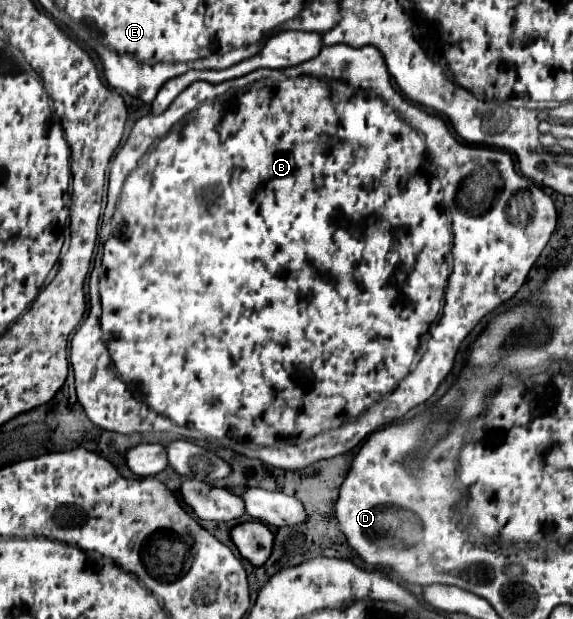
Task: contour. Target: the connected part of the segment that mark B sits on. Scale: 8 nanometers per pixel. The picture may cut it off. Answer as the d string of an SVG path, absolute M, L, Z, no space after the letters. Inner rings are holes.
M335 44L335 46L323 46L319 56L303 62L297 66L297 72L301 74L307 74L307 76L281 76L277 78L271 70L257 70L257 72L251 72L243 78L235 78L235 80L225 80L221 84L209 84L209 82L193 82L189 88L185 88L181 92L181 96L177 96L173 100L173 104L159 116L155 114L149 114L149 116L143 116L135 122L127 142L117 150L117 154L113 158L113 164L111 164L111 172L109 172L109 200L107 200L106 208L103 214L103 220L111 221L111 234L107 238L107 242L103 244L103 270L105 270L105 276L99 284L91 284L89 286L89 314L85 318L85 322L81 324L81 328L75 332L73 340L71 340L71 366L73 366L73 372L75 372L75 384L77 384L77 398L79 398L79 404L85 408L89 420L103 428L103 430L111 430L111 432L119 432L119 434L131 434L131 432L167 432L167 430L177 430L175 424L179 426L189 426L189 428L195 428L199 430L205 438L209 440L221 440L221 442L231 442L233 446L243 442L243 444L249 444L249 446L275 446L275 444L283 444L283 442L297 442L297 440L303 440L299 444L287 444L287 448L265 448L265 452L259 452L259 448L255 448L255 458L259 458L261 462L269 464L269 466L275 466L275 468L283 468L283 470L299 470L299 468L305 468L317 460L323 460L323 458L333 458L333 456L339 456L357 448L359 444L363 444L373 432L377 432L379 428L403 418L411 408L427 402L435 390L439 388L439 384L443 382L443 378L451 372L453 364L455 364L455 356L459 352L459 346L461 342L467 338L467 334L479 324L479 320L489 314L493 308L501 306L505 300L509 300L525 282L531 266L535 264L535 260L539 258L541 250L545 248L545 244L549 242L553 230L555 230L555 224L557 224L557 210L555 210L555 204L553 200L537 186L533 184L531 180L527 180L525 176L517 176L515 172L515 166L513 166L513 156L505 150L489 150L489 148L481 148L481 146L467 146L463 142L457 142L457 138L451 134L447 122L439 116L433 116L433 114L427 114L425 110L421 110L419 106L411 104L409 100L401 98L399 92L391 86L391 76L387 72L387 66L385 66L385 60L381 56L381 52L373 46L363 46L363 48L351 48L347 44ZM451 196L455 196L455 208L461 208L463 212L455 212L455 216L451 216L451 208L447 204L451 204ZM99 296L101 296L101 308L103 308L103 314L101 314L101 324L103 324L103 332L99 328ZM129 390L133 392L133 396L139 396L147 406L143 406L141 402L137 402L135 398L131 398Z

